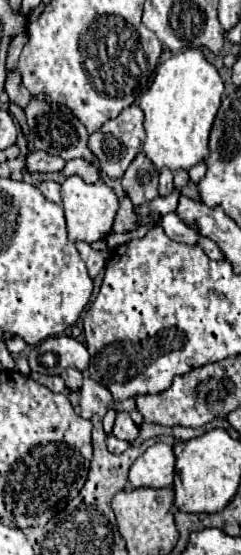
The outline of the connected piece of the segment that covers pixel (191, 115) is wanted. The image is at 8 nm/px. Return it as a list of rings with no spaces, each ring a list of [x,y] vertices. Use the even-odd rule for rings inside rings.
[[[184,50],[176,52],[172,58],[162,62],[156,68],[156,76],[152,86],[144,92],[140,98],[140,108],[144,112],[144,130],[146,130],[146,142],[144,142],[144,154],[148,160],[156,166],[156,170],[162,170],[164,166],[176,174],[178,170],[190,170],[194,164],[204,162],[208,158],[208,138],[212,130],[212,122],[216,118],[216,112],[220,108],[220,98],[224,92],[224,82],[218,74],[218,70],[202,56],[200,50]]]

